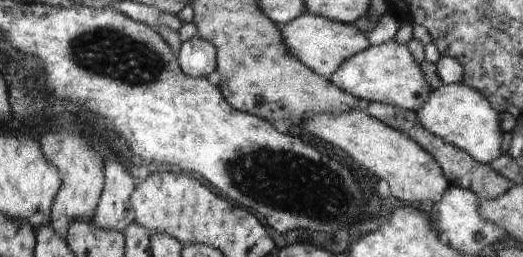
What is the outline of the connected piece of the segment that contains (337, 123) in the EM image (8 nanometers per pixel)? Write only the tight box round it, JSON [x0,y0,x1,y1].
[300,108,451,204]

